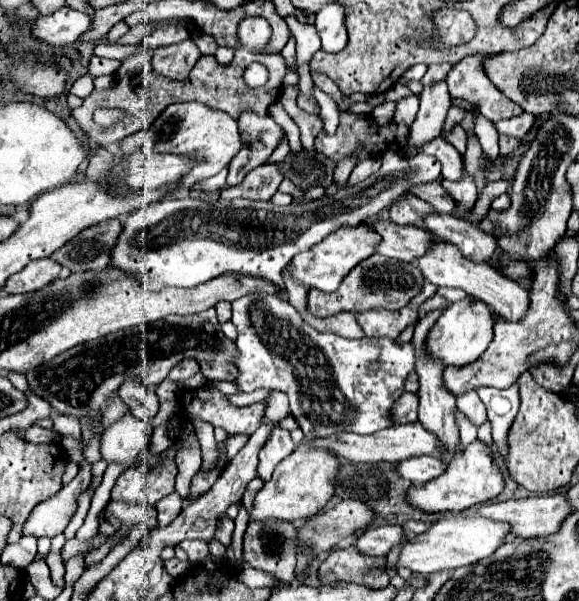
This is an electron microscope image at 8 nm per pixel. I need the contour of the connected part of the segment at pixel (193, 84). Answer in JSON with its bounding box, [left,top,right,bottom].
[72,17,286,145]

